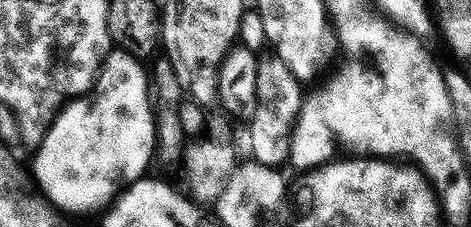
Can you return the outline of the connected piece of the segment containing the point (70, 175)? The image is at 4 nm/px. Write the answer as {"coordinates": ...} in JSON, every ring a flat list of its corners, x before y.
{"coordinates":[[119,48,109,50,108,55,104,57,104,63,100,65,100,73,98,81,95,83,94,89,91,91,90,99,92,103,89,104,88,110,76,110,76,102,69,100,60,108,59,114,56,115,55,120,52,121,51,127,44,134,43,143,35,147,36,150,36,178,34,174,35,183,43,192,43,195,48,198,53,205,64,208,88,208,96,204,111,201,113,196,120,193,121,189,131,183,136,182,139,178,145,177,148,165,152,162,152,146,154,150,154,143,157,141,156,118,154,117,154,106,148,103,148,90,150,94,150,74,144,71,145,63,141,59,136,58,133,54,127,54,126,51]]}

